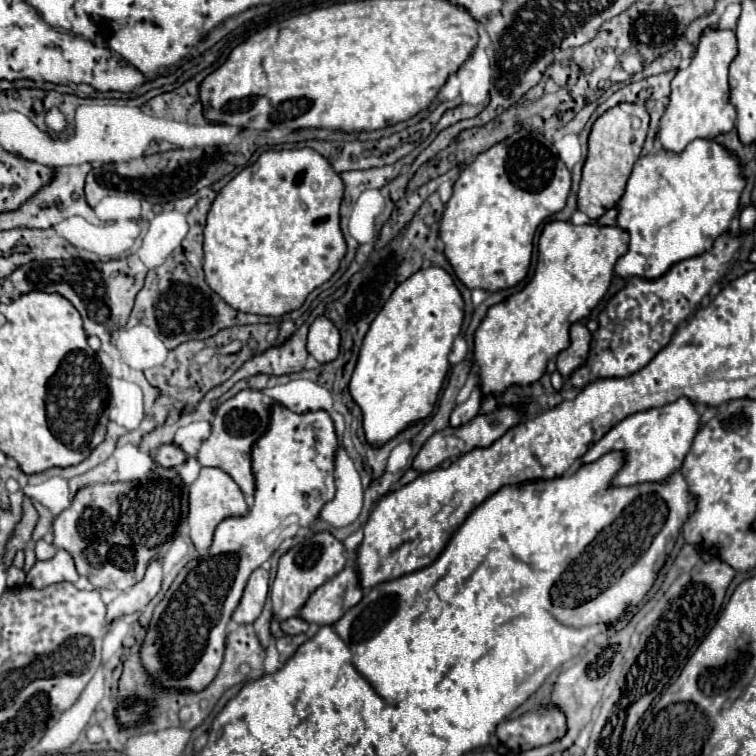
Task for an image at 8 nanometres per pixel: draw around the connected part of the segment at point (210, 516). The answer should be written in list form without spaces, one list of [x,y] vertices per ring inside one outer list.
[[[201,468],[197,480],[191,484],[189,490],[189,532],[195,548],[199,552],[209,550],[215,526],[223,520],[229,518],[231,514],[247,514],[249,506],[245,504],[245,496],[239,490],[239,486],[233,482],[233,478],[223,472],[221,468]]]

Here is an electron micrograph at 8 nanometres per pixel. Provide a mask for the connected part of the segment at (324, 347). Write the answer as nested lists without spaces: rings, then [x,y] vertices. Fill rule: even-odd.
[[[319,316],[307,334],[307,350],[317,362],[331,362],[335,354],[339,354],[339,330],[325,316]]]

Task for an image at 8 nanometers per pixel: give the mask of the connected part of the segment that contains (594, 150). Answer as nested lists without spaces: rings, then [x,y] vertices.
[[[627,102],[615,104],[595,120],[589,132],[589,152],[583,164],[583,178],[577,192],[579,210],[585,212],[591,220],[601,218],[605,210],[613,208],[623,196],[633,164],[641,154],[647,128],[649,128],[647,110],[639,104],[627,104]]]

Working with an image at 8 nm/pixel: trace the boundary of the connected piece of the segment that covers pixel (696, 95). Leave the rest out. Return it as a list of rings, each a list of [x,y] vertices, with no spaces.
[[[705,28],[689,68],[679,70],[671,82],[669,106],[659,122],[659,140],[663,148],[679,152],[695,138],[715,138],[735,126],[735,108],[729,100],[729,64],[735,58],[735,32]]]

